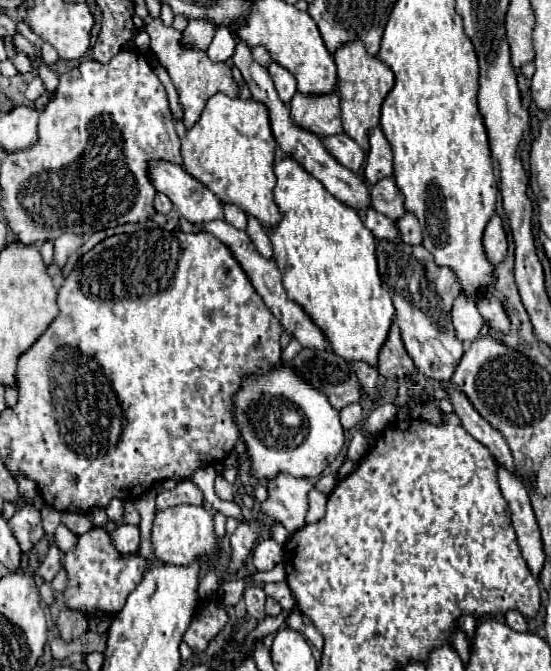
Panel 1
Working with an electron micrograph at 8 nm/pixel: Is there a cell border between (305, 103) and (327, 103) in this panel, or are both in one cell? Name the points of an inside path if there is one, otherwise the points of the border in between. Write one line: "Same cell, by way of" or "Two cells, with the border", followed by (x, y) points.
Same cell, by way of (316, 102)

